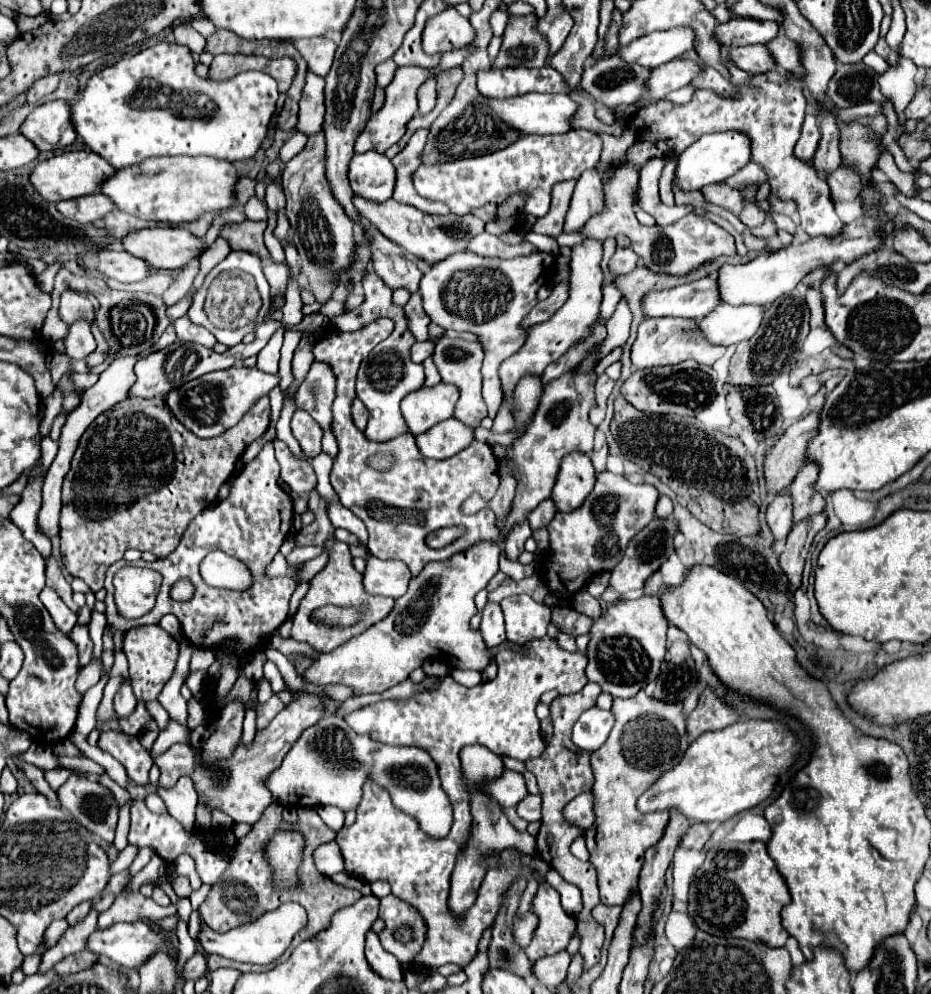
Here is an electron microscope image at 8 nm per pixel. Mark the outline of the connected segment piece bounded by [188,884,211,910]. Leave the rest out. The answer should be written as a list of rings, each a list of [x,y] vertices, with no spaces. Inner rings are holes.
[[[203,884],[199,888],[199,890],[193,891],[191,893],[188,899],[190,900],[193,909],[197,910],[200,907],[201,903],[205,901],[210,889],[211,889],[211,886],[207,884]]]

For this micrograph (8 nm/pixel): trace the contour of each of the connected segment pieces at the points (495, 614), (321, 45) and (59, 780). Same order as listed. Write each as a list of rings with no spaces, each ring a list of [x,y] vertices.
[[[487,603],[485,611],[481,613],[481,635],[487,643],[487,647],[497,647],[505,641],[505,623],[503,623],[503,611],[495,603]]]
[[[313,37],[313,39],[287,39],[287,43],[293,43],[295,49],[301,53],[301,57],[307,61],[309,69],[317,75],[327,75],[333,63],[333,55],[337,45],[325,37]]]
[[[65,767],[45,771],[45,779],[47,779],[47,783],[51,785],[53,791],[57,791],[57,789],[59,789],[71,775],[73,775],[73,769],[65,769]]]

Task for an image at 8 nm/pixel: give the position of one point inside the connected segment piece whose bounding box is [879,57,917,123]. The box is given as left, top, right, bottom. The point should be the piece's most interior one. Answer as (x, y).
(898, 84)

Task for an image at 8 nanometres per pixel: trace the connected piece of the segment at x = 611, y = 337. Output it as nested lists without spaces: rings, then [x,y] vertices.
[[[623,297],[615,309],[615,313],[611,315],[611,319],[605,323],[607,325],[607,339],[601,347],[601,357],[607,355],[611,349],[623,345],[629,339],[629,327],[633,321],[633,313],[629,309],[627,299]]]

